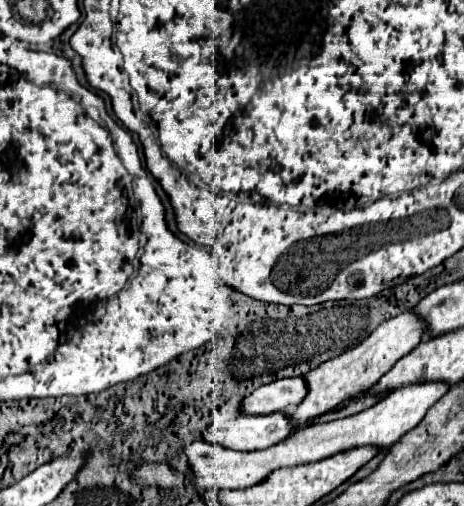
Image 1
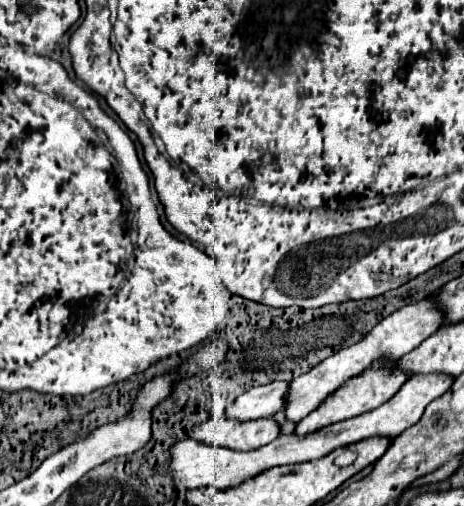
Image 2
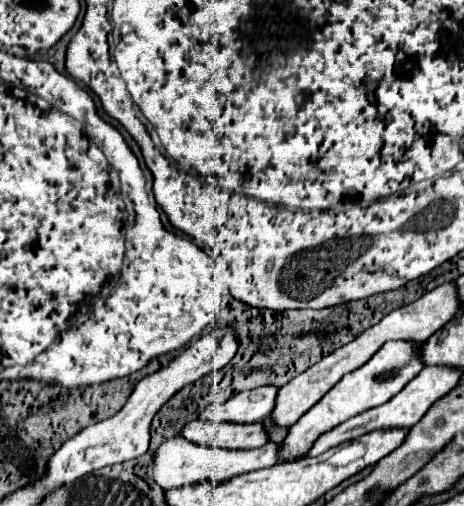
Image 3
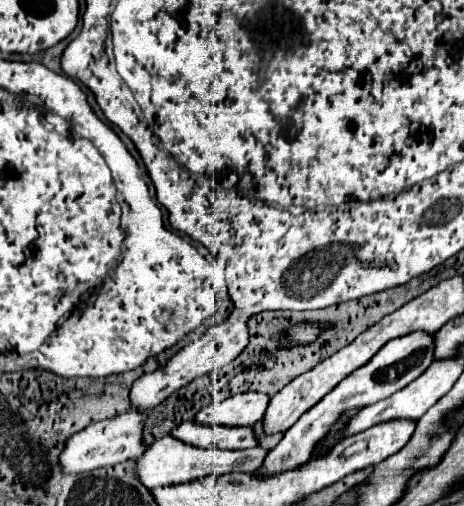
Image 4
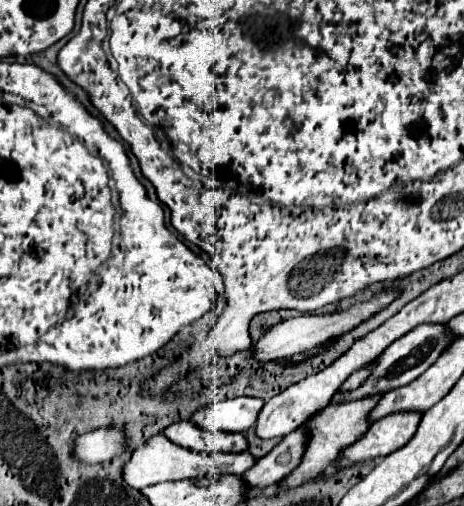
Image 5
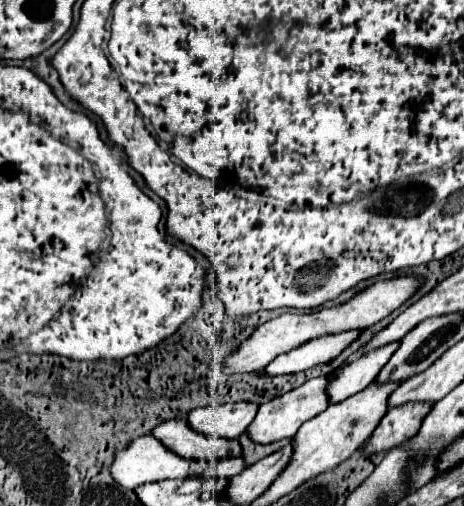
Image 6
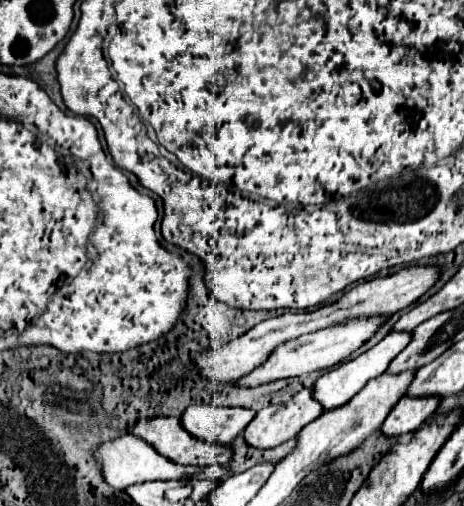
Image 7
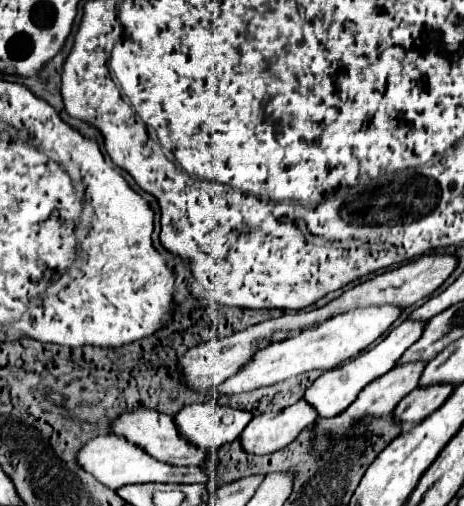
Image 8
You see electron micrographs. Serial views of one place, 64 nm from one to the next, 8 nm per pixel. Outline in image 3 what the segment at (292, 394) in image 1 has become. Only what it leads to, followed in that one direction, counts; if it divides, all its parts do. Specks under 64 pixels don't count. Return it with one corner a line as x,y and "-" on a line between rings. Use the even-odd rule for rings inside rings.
260,386
254,390
244,390
218,408
216,420
238,424
258,422
272,414
272,408
276,406
276,394
278,394
276,386

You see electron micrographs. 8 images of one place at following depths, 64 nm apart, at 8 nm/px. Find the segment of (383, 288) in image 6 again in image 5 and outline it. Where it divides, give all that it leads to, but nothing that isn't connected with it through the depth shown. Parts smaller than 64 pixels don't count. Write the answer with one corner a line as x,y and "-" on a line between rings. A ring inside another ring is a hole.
388,290
388,292
382,292
378,294
376,298
364,302
364,304
358,304
354,308
348,308
344,312
334,312
334,314
324,314
324,316
318,316
318,314
304,314
304,316
298,316
298,318
290,318
290,320
284,320
280,324
276,324
274,328
270,328
264,338
256,344
256,358
258,360
276,360
276,358
292,358
294,354
300,354
300,352
308,352
312,348
316,348
318,344
324,344
326,340
334,338
334,336
340,336
352,328
356,328
360,322
368,320
372,314
376,314
378,310
382,310
384,306
388,306
392,300
396,298
396,292
394,290

